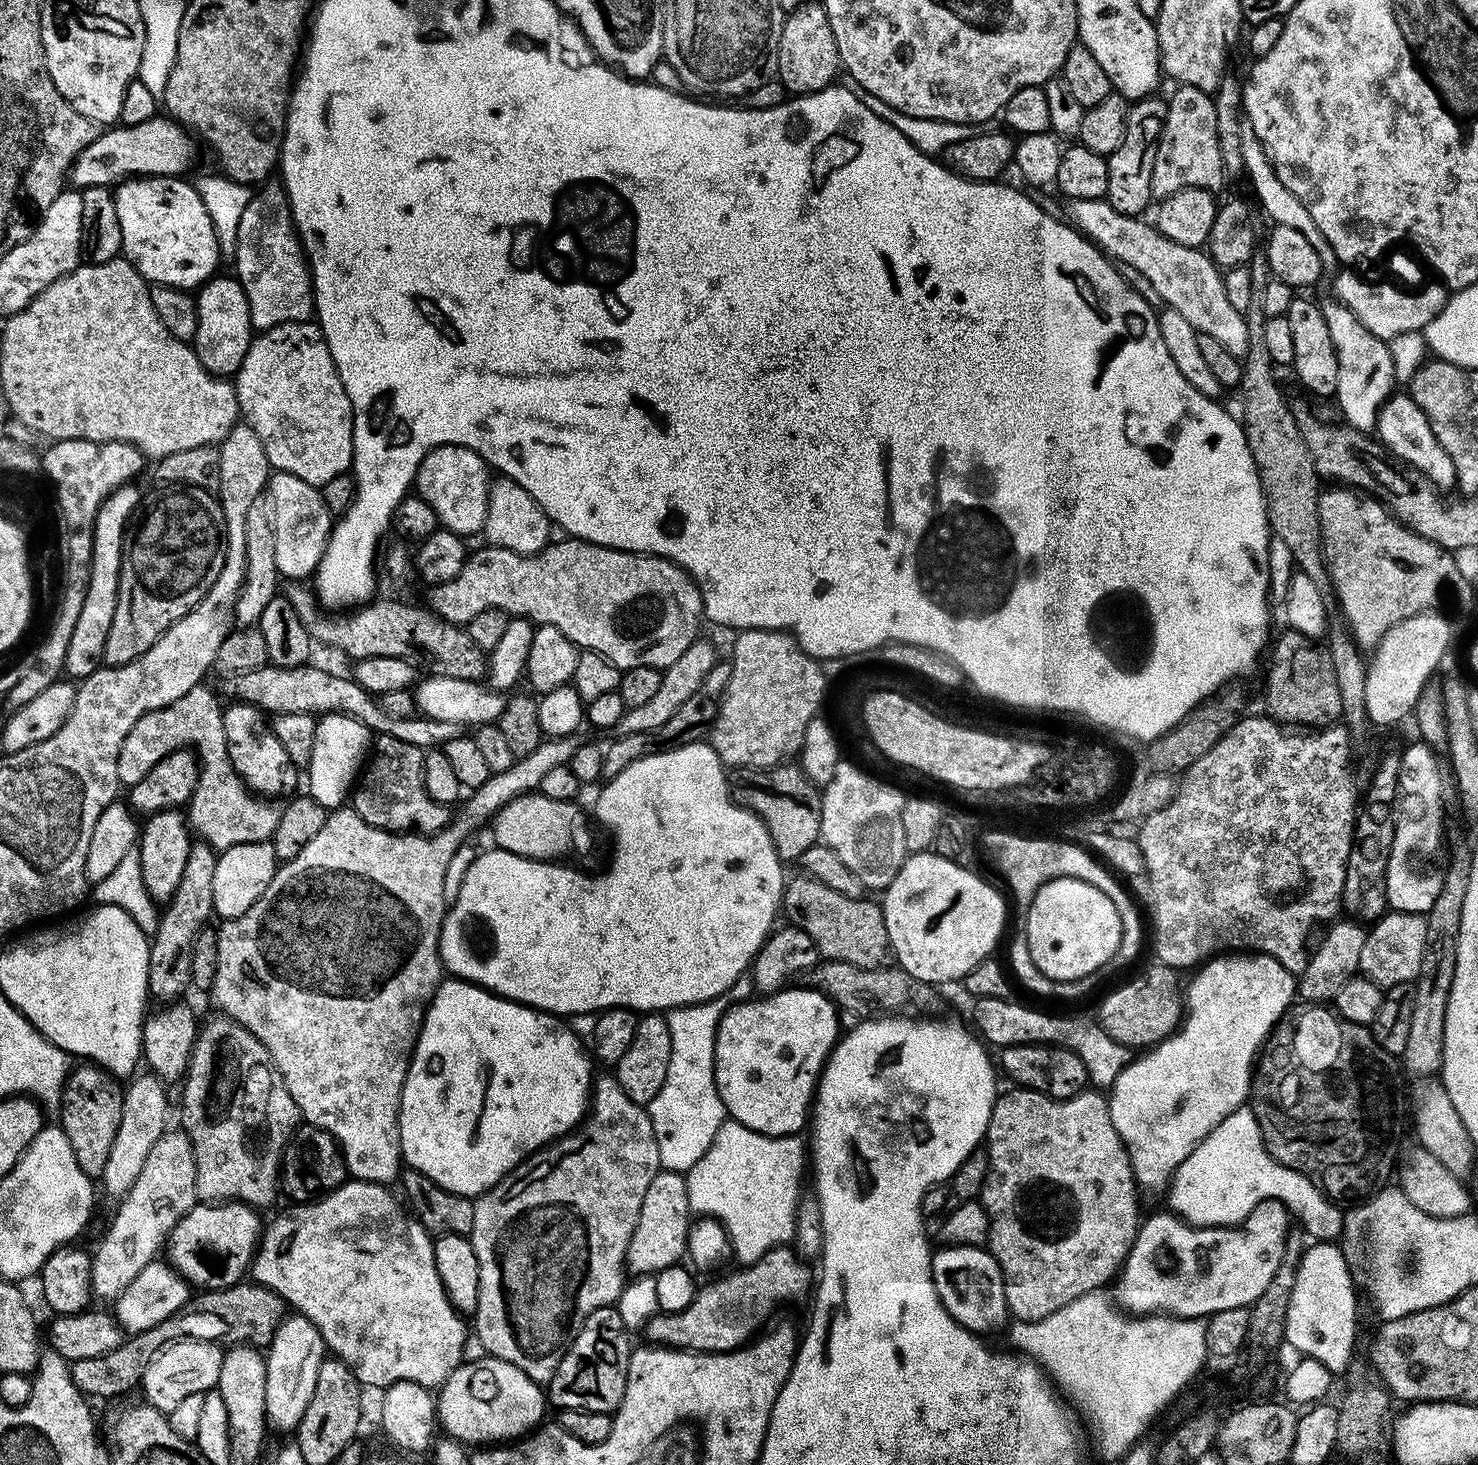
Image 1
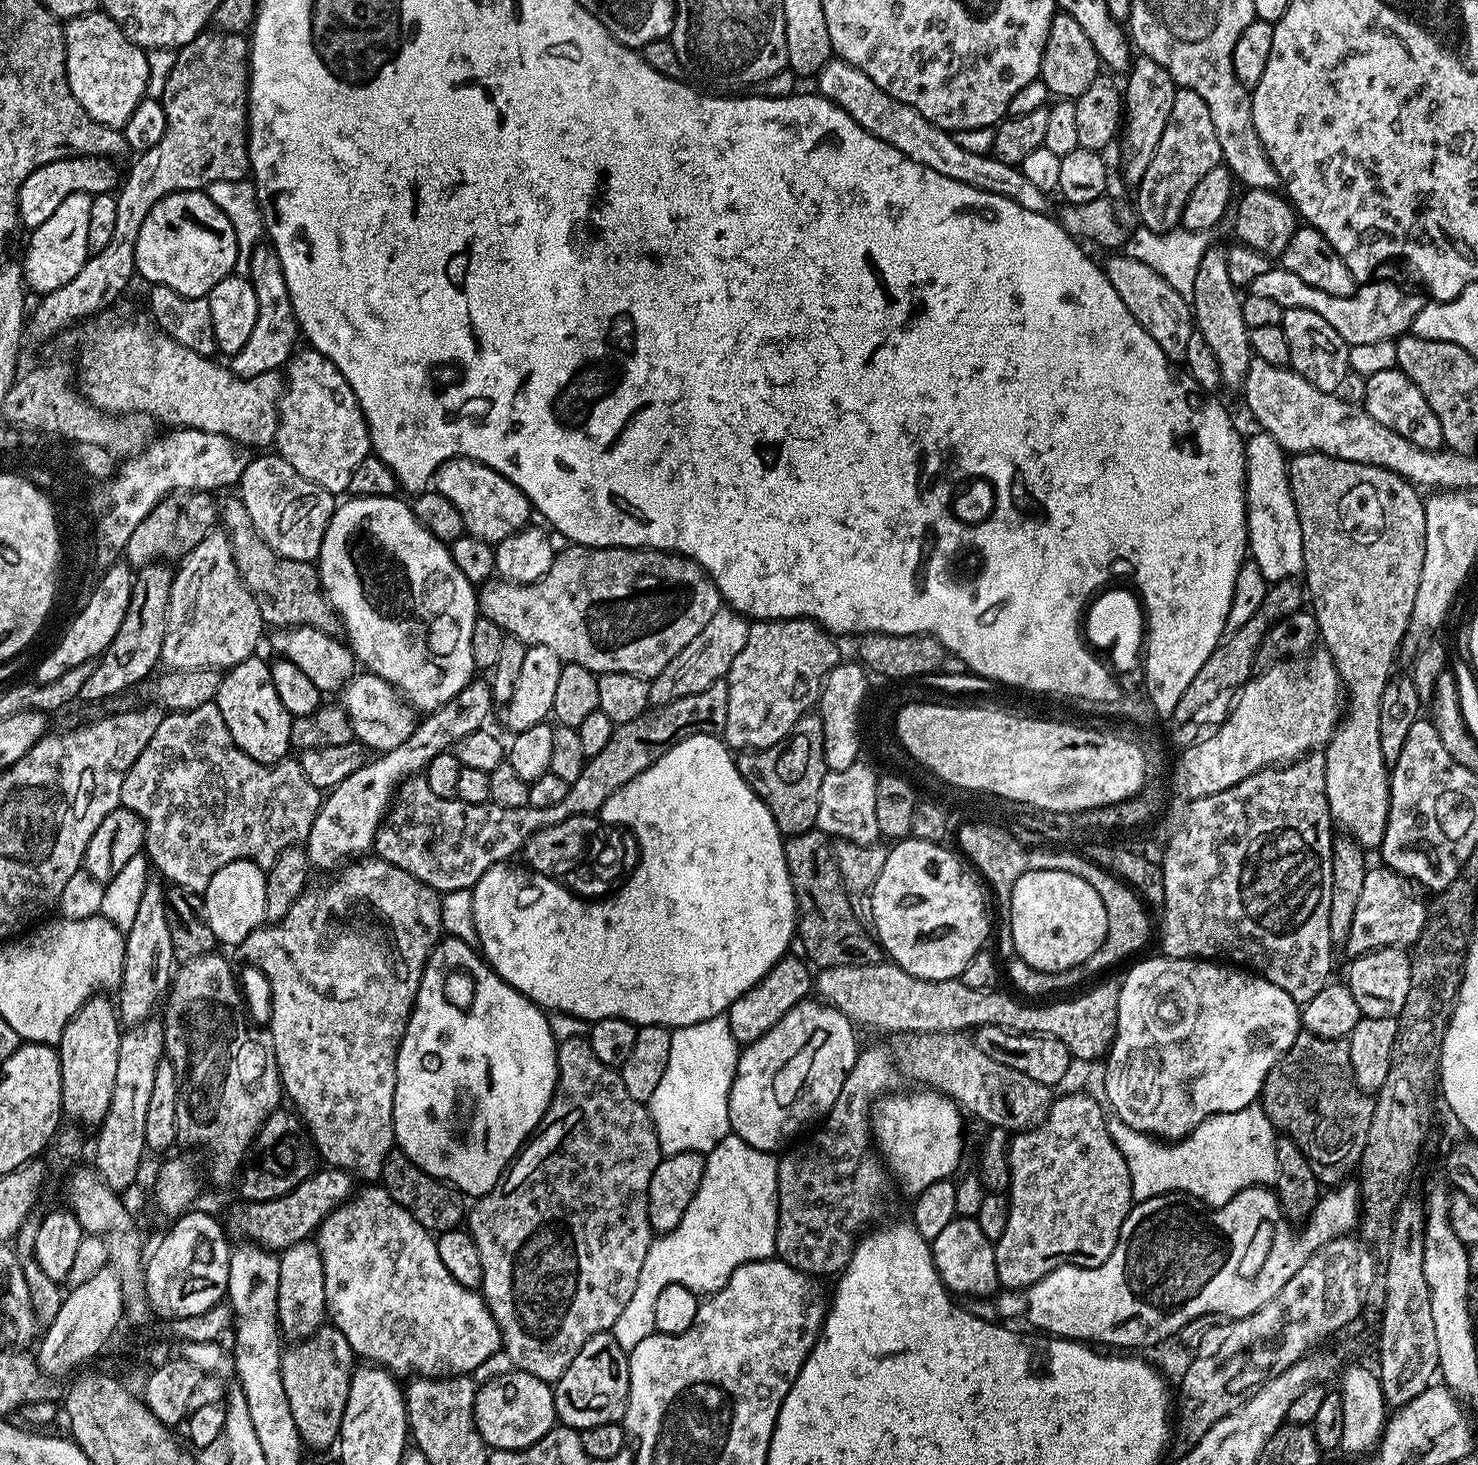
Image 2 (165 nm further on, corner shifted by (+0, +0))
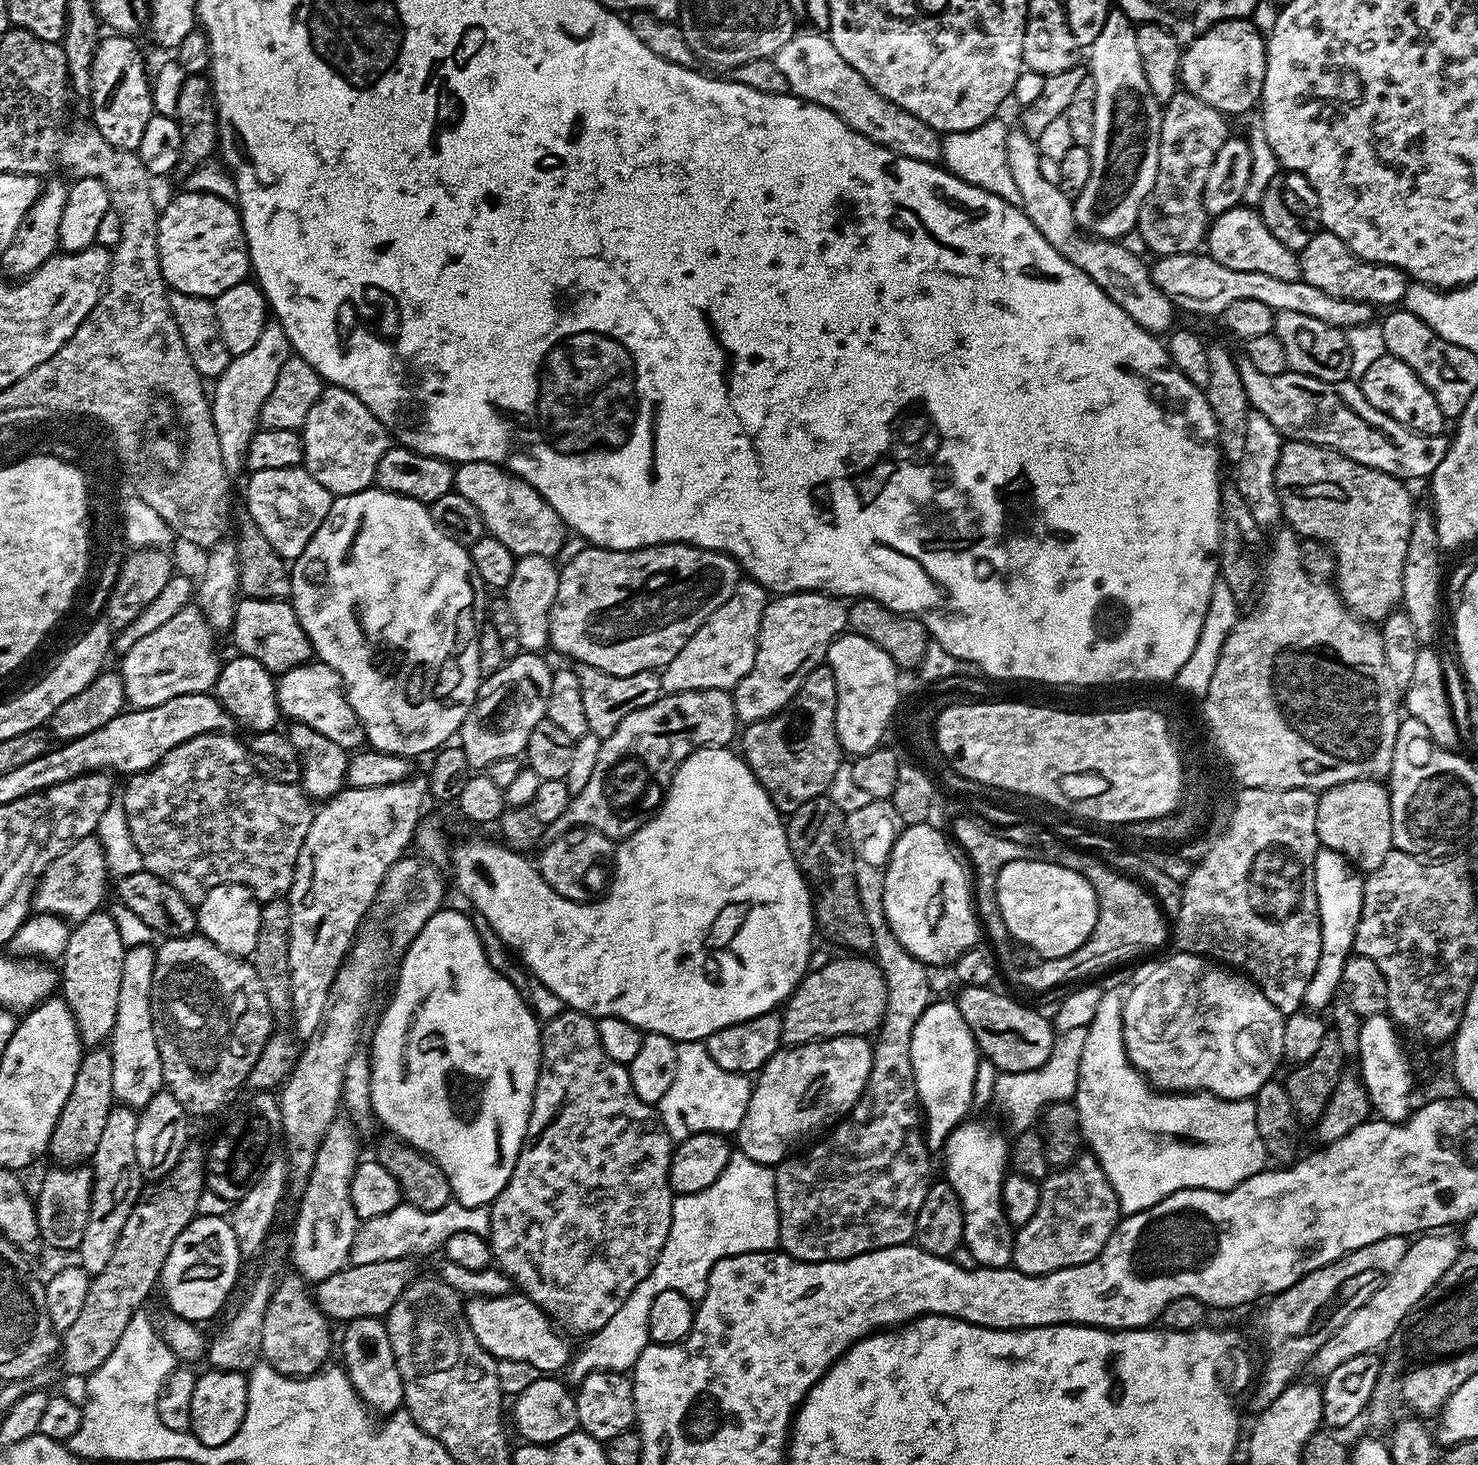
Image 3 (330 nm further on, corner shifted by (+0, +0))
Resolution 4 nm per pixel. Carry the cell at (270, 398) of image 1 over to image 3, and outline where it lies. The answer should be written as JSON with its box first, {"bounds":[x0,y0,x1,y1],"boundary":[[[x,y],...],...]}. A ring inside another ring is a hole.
{"bounds":[302,386,390,497],"boundary":[[[335,386],[325,387],[320,393],[318,402],[310,406],[310,412],[306,414],[306,422],[302,429],[302,439],[304,442],[303,471],[309,472],[315,480],[322,482],[322,486],[326,486],[326,490],[332,493],[333,497],[349,496],[373,487],[378,458],[382,458],[382,454],[386,454],[386,450],[390,447],[390,433],[382,426],[382,422],[378,422],[378,418],[370,414],[368,407],[353,392]]]}

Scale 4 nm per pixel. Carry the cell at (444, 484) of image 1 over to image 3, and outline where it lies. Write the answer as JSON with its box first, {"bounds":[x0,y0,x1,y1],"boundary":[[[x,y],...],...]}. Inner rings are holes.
{"bounds":[454,462,566,558],"boundary":[[[490,462],[457,463],[454,491],[467,498],[478,514],[482,514],[482,522],[487,535],[498,538],[517,558],[522,556],[559,557],[566,539],[564,519],[534,490],[525,480],[512,475],[506,468]]]}

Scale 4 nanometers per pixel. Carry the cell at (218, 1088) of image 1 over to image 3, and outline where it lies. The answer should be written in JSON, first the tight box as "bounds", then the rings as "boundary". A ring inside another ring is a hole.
{"bounds":[150,934,274,1117],"boundary":[[[202,934],[165,939],[162,944],[164,945],[159,945],[156,948],[154,982],[152,983],[152,993],[150,994],[150,1010],[152,1011],[152,1021],[154,1022],[154,1038],[158,1042],[158,1054],[162,1058],[164,1088],[170,1094],[174,1094],[174,1098],[178,1098],[178,1102],[182,1102],[182,1106],[188,1111],[189,1117],[206,1116],[226,1103],[231,1098],[232,1091],[235,1088],[241,1087],[243,1089],[245,1087],[254,1062],[258,1062],[268,1037],[273,1035],[274,1032],[270,1003],[266,1000],[266,993],[262,988],[261,979],[258,978],[258,973],[252,965],[251,959],[226,954],[226,950],[214,946],[214,942],[207,940]]]}

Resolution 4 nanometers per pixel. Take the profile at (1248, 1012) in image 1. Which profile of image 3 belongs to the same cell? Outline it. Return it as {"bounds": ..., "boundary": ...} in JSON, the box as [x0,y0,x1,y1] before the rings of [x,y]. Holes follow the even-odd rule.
{"bounds":[1122,955,1286,1100],"boundary":[[[1175,955],[1169,960],[1162,961],[1161,964],[1154,965],[1153,968],[1148,964],[1142,965],[1140,973],[1136,976],[1136,985],[1130,990],[1127,989],[1122,1010],[1122,1034],[1124,1035],[1124,1049],[1128,1055],[1128,1063],[1133,1064],[1153,1088],[1162,1092],[1207,1094],[1221,1096],[1223,1100],[1246,1100],[1255,1097],[1256,1091],[1277,1075],[1276,1067],[1284,1060],[1282,1034],[1286,1018],[1272,1005],[1270,998],[1266,998],[1266,994],[1262,994],[1258,985],[1253,984],[1247,976],[1239,971],[1227,966],[1217,966],[1213,961],[1203,956]]]}

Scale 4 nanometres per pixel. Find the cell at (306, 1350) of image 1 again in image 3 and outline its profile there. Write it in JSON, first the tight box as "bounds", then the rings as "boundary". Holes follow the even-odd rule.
{"bounds":[290,1119,358,1282],"boundary":[[[333,1119],[325,1131],[322,1142],[316,1151],[314,1168],[310,1170],[308,1185],[299,1193],[300,1205],[296,1208],[296,1225],[290,1231],[290,1264],[294,1267],[295,1275],[303,1276],[305,1281],[319,1282],[330,1278],[336,1271],[343,1269],[349,1263],[351,1244],[358,1227],[356,1211],[352,1206],[352,1174],[358,1163],[356,1156],[356,1136],[353,1125],[347,1119]]]}

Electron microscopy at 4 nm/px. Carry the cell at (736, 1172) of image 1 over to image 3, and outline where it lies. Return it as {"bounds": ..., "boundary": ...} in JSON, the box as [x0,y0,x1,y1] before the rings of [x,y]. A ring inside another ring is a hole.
{"bounds":[567,1151,780,1382],"boundary":[[[733,1151],[726,1162],[726,1170],[706,1186],[706,1190],[698,1190],[694,1194],[685,1196],[677,1195],[672,1201],[672,1221],[670,1222],[670,1234],[654,1262],[654,1266],[634,1286],[630,1298],[618,1306],[614,1318],[602,1326],[602,1330],[591,1333],[587,1337],[584,1349],[573,1355],[567,1369],[567,1375],[572,1375],[576,1382],[589,1376],[591,1372],[622,1372],[627,1373],[635,1369],[640,1351],[650,1342],[648,1339],[648,1319],[650,1318],[650,1302],[662,1294],[662,1290],[678,1290],[687,1300],[698,1302],[706,1294],[710,1270],[719,1260],[727,1256],[737,1256],[747,1252],[771,1252],[780,1242],[780,1223],[778,1222],[778,1210],[776,1209],[776,1173],[769,1165],[759,1164],[742,1151]]]}

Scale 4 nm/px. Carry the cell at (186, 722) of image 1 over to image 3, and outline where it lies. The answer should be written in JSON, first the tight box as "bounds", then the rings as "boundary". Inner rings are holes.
{"bounds":[122,732,314,905],"boundary":[[[228,732],[198,734],[198,738],[190,738],[186,742],[182,742],[180,746],[174,746],[174,750],[170,750],[153,768],[147,768],[144,772],[131,773],[127,780],[128,785],[124,788],[122,803],[126,814],[126,822],[130,826],[130,834],[134,838],[134,846],[138,846],[138,854],[144,863],[143,871],[158,874],[158,878],[162,878],[170,886],[174,886],[191,905],[199,905],[200,901],[206,898],[206,894],[210,890],[214,890],[214,886],[222,886],[223,884],[246,886],[253,896],[261,902],[283,897],[291,888],[294,870],[298,862],[298,854],[302,850],[302,842],[310,830],[310,822],[314,815],[313,801],[299,783],[283,784],[280,781],[268,779],[260,773],[252,764],[249,749],[243,743],[240,745],[232,737],[232,734]]]}

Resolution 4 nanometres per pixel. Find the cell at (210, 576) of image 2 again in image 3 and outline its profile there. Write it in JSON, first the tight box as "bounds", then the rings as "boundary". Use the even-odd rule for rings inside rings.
{"bounds":[118,606,222,709],"boundary":[[[187,606],[164,626],[159,626],[158,630],[135,642],[118,665],[124,683],[125,701],[133,709],[153,708],[182,694],[211,693],[222,667],[221,657],[216,657],[216,644],[212,641],[212,635],[214,629],[199,607]]]}

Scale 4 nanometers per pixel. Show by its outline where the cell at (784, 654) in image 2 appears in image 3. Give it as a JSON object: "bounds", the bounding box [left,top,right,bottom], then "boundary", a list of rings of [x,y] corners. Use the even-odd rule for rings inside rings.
{"bounds":[732,592,848,725],"boundary":[[[786,592],[769,599],[762,614],[754,666],[750,674],[746,674],[746,678],[742,678],[742,682],[738,682],[732,692],[737,721],[745,725],[753,724],[787,708],[788,703],[800,692],[802,682],[806,682],[810,673],[827,661],[830,646],[838,637],[844,635],[847,628],[848,604],[826,592]]]}

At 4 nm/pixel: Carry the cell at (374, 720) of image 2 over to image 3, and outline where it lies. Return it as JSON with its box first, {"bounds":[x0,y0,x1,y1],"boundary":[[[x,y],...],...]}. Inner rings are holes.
{"bounds":[276,662,365,750],"boundary":[[[309,662],[283,673],[276,686],[276,697],[280,703],[280,711],[289,721],[310,726],[318,734],[330,738],[330,742],[338,742],[338,746],[356,750],[365,743],[364,726],[350,706],[345,685],[328,664]]]}

